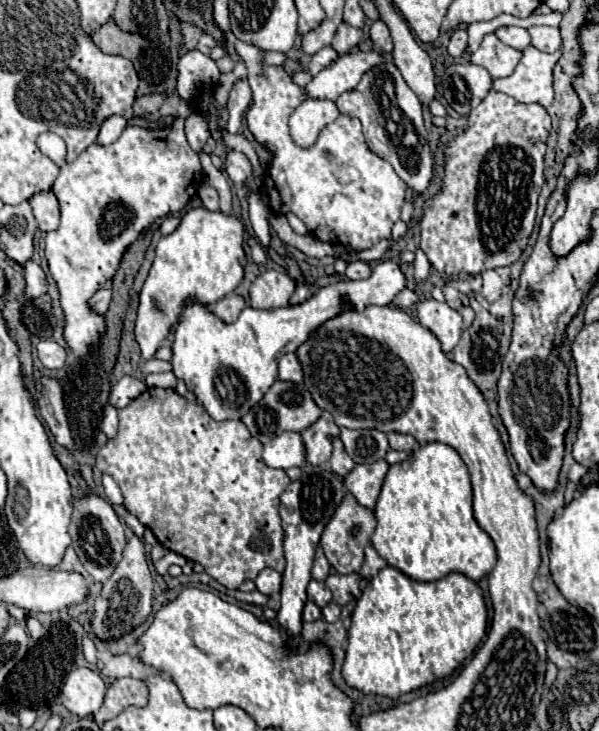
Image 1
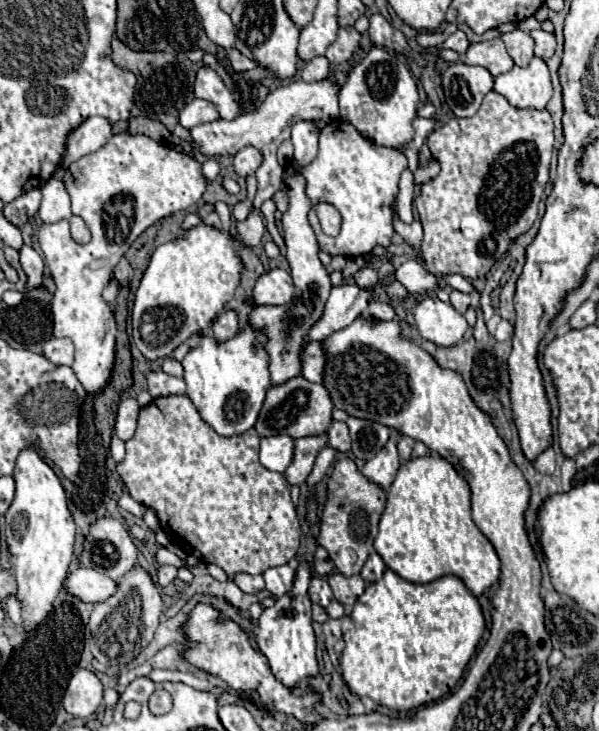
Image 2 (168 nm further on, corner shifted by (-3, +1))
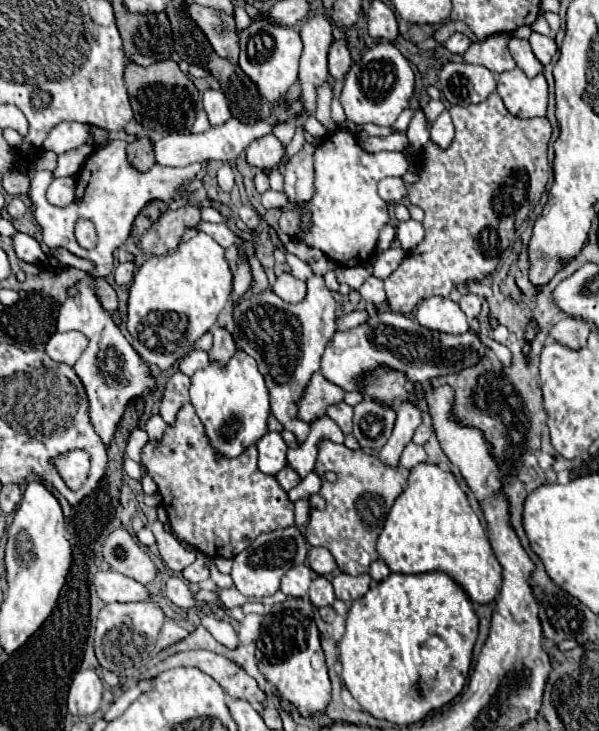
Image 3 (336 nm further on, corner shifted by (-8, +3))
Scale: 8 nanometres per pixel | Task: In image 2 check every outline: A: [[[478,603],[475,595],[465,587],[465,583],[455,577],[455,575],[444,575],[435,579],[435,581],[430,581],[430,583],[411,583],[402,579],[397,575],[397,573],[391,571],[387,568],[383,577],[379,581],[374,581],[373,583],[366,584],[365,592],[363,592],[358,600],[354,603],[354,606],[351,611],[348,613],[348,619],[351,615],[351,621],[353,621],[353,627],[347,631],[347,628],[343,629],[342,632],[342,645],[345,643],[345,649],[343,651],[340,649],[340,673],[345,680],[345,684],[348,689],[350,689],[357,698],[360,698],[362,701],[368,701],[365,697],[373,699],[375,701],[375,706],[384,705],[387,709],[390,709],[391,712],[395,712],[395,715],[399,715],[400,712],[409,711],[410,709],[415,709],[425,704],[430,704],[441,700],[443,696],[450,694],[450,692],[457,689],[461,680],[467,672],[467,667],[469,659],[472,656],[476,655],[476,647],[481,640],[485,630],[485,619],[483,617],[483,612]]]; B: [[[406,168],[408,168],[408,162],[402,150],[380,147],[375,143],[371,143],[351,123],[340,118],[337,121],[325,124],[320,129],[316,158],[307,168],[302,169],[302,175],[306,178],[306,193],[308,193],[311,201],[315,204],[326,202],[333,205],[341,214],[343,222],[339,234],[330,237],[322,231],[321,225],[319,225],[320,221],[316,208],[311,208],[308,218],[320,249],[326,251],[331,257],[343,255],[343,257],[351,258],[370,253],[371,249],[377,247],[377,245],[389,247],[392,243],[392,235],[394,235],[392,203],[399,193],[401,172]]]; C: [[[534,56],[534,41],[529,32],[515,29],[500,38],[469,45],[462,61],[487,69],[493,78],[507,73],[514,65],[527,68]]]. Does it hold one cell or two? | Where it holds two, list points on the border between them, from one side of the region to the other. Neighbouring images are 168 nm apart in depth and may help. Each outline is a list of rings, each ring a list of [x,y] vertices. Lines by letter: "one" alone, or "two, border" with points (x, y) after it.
A: one
B: one
C: two, border (500, 37), (506, 52), (514, 64)

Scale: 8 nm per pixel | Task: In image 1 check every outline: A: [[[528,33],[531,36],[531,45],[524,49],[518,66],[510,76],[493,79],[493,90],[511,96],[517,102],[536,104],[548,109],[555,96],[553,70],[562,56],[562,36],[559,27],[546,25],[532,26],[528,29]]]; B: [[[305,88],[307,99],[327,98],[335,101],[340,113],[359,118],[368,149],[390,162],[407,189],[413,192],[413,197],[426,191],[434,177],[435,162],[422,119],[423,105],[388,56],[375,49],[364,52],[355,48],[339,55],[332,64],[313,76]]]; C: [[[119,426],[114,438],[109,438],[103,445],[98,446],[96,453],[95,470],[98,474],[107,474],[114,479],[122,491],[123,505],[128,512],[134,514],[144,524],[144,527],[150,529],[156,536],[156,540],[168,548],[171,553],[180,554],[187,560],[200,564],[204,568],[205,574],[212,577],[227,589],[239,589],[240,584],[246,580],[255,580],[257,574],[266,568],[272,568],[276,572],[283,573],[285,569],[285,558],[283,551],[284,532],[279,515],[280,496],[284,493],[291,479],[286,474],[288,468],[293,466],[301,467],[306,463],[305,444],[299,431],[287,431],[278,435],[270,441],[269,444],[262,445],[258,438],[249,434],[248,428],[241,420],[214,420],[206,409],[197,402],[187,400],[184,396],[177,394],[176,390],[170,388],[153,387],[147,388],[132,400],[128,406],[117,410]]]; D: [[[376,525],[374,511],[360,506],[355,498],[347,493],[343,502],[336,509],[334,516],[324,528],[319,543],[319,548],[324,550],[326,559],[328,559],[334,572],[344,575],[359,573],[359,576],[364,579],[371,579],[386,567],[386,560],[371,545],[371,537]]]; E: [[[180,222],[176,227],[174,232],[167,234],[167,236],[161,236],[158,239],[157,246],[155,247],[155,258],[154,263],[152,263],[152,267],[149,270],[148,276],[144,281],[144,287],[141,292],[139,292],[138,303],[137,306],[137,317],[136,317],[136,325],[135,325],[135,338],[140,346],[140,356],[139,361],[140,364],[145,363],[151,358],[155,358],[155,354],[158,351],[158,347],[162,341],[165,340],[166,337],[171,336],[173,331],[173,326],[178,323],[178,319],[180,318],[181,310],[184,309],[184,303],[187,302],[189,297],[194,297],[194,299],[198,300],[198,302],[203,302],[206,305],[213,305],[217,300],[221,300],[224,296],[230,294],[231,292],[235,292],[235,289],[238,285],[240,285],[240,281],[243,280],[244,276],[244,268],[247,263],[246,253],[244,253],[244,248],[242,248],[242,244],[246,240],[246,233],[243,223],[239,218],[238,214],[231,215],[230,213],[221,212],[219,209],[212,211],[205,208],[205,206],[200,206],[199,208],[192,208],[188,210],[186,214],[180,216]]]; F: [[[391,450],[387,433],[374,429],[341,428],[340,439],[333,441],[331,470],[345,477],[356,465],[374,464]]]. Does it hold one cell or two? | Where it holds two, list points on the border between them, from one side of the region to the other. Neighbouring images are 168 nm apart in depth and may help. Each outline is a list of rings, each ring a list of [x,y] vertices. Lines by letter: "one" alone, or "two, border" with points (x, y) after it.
A: two, border (530, 45), (542, 51), (560, 50)
B: two, border (388, 58), (374, 65), (352, 89), (343, 91), (334, 100)
C: two, border (264, 445), (261, 454), (262, 459), (268, 465), (281, 468), (284, 471)
D: two, border (370, 544), (364, 548), (364, 556), (359, 572)
E: one
F: two, border (339, 439), (345, 452), (357, 464)

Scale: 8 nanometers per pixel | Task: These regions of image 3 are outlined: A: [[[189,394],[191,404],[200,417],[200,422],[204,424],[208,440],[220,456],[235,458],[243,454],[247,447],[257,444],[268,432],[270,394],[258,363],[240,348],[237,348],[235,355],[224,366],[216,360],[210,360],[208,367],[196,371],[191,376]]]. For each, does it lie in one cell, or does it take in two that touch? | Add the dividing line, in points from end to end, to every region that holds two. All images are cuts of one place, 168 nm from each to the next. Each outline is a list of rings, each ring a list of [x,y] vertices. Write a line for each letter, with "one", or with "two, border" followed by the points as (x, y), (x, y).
A: one

